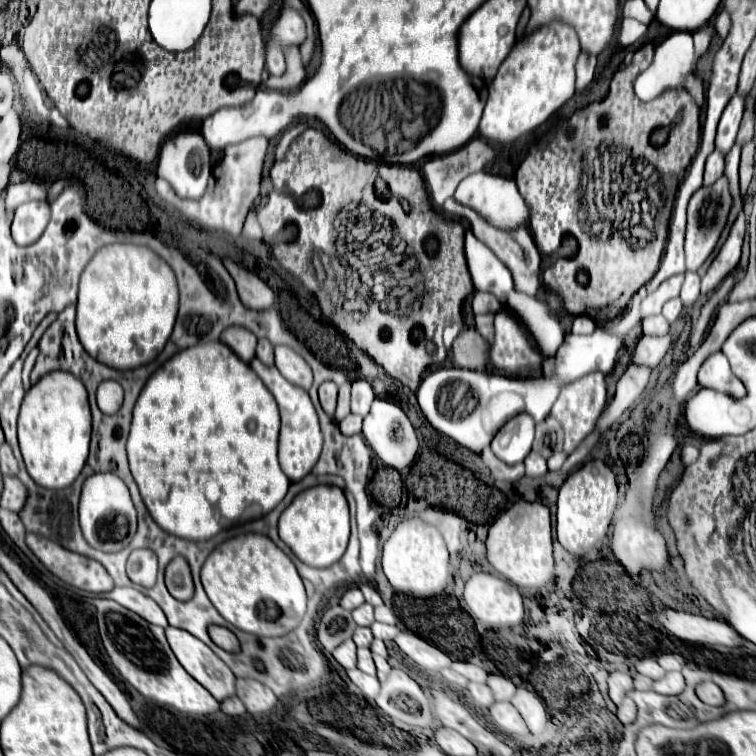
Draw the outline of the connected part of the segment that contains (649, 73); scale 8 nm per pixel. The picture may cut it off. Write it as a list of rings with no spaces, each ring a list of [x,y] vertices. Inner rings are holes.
[[[676,31],[656,47],[650,67],[636,77],[636,97],[642,101],[652,101],[658,99],[664,91],[684,89],[684,83],[694,73],[694,69],[696,69],[696,51],[694,51],[692,33]]]

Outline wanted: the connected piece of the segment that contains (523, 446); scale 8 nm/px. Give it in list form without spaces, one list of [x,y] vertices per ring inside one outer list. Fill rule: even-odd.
[[[516,415],[492,439],[492,451],[508,465],[524,461],[534,439],[534,419],[530,415]]]

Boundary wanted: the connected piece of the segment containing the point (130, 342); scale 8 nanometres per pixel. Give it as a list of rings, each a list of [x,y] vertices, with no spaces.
[[[114,243],[96,251],[80,277],[76,331],[82,347],[100,363],[126,371],[150,363],[166,345],[178,313],[178,285],[170,265],[152,249],[130,243]]]

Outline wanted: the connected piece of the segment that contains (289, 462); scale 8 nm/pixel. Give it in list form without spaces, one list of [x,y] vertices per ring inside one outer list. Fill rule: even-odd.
[[[252,359],[250,367],[262,379],[262,383],[270,389],[270,393],[274,395],[274,399],[280,407],[282,429],[280,429],[278,459],[280,459],[282,471],[288,475],[288,479],[292,483],[300,481],[302,477],[306,477],[312,471],[312,467],[316,465],[320,451],[322,451],[322,431],[320,431],[320,423],[318,423],[318,413],[316,413],[310,397],[308,397],[308,393],[302,387],[296,387],[290,381],[286,381],[276,367],[266,367],[258,359]]]

